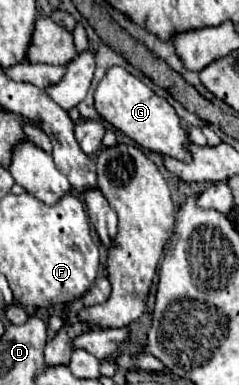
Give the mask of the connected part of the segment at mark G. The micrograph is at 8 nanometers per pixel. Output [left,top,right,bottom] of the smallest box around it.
[95,67,191,161]

